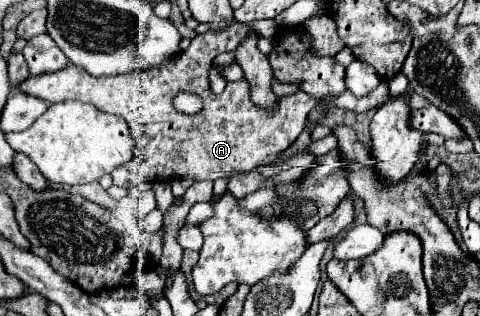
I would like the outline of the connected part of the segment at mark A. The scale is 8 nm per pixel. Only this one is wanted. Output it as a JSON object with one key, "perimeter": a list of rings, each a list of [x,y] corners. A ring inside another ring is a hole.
{"perimeter":[[[231,24],[225,30],[209,30],[191,40],[191,46],[177,54],[175,60],[165,62],[157,70],[141,70],[107,78],[93,78],[79,66],[69,64],[65,70],[53,74],[41,74],[27,78],[19,90],[33,94],[49,104],[63,100],[81,100],[105,110],[109,114],[123,116],[129,124],[135,140],[135,158],[119,166],[113,176],[117,186],[129,188],[139,182],[165,182],[179,176],[191,176],[191,180],[209,180],[231,176],[237,172],[249,172],[257,168],[267,156],[285,152],[301,134],[309,110],[317,104],[309,94],[297,90],[291,96],[279,96],[275,110],[265,110],[253,104],[251,88],[247,80],[227,82],[223,94],[215,96],[209,90],[207,70],[221,52],[235,52],[239,42],[253,32],[245,24]],[[179,92],[197,94],[203,100],[203,108],[197,114],[183,114],[173,108],[173,98]]]}

